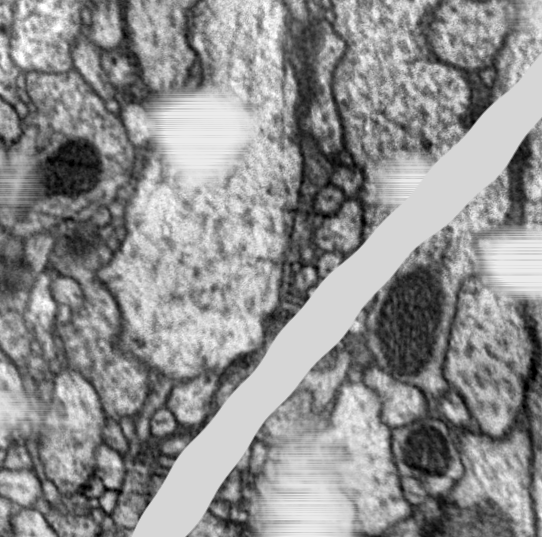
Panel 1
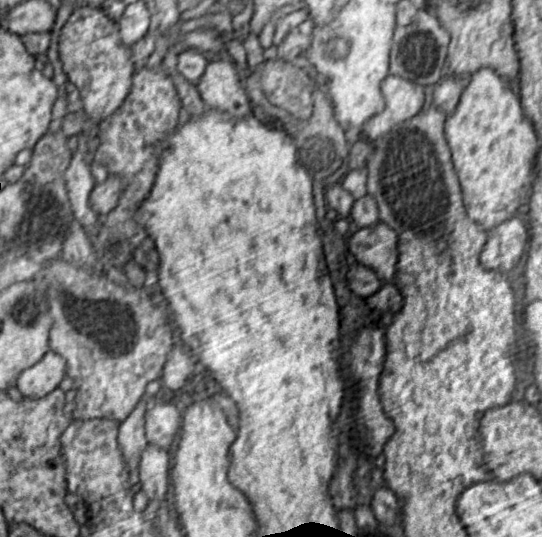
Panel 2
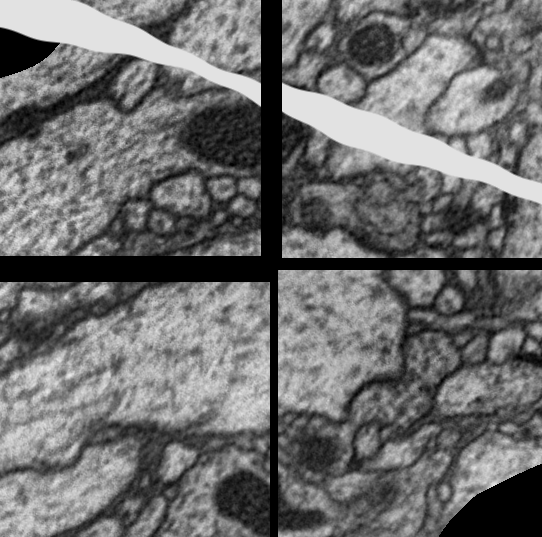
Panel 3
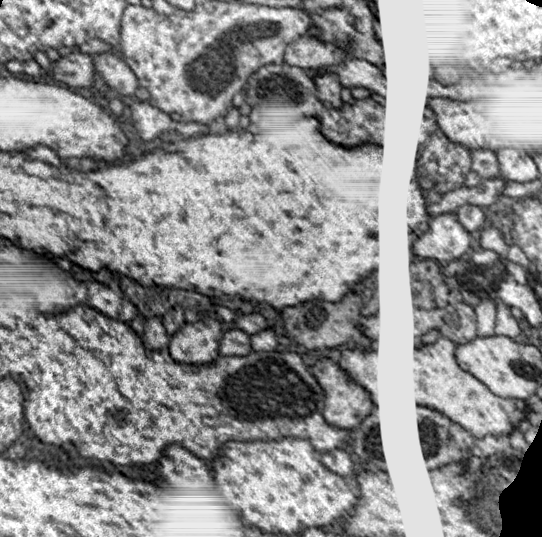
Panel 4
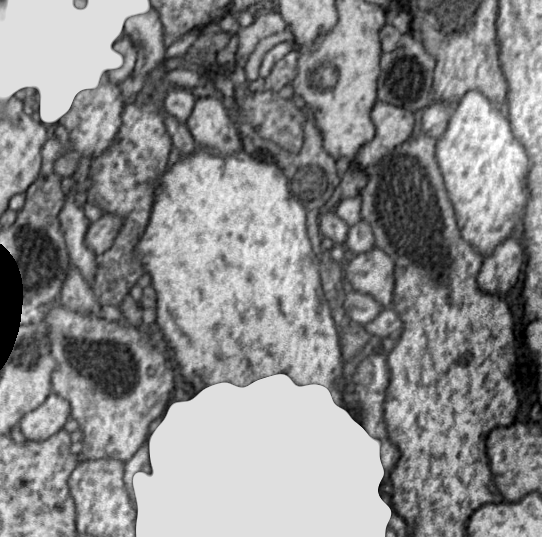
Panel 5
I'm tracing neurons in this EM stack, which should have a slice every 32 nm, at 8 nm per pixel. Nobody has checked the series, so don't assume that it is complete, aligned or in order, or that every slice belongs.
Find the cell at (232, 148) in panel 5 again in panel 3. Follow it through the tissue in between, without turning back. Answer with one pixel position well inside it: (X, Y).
(418, 284)

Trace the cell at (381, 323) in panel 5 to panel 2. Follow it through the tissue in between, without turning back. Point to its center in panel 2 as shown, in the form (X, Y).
(387, 299)

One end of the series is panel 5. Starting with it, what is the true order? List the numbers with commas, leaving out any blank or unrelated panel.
5, 2, 1, 3, 4

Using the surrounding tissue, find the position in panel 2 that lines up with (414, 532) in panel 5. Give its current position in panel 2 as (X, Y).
(405, 506)

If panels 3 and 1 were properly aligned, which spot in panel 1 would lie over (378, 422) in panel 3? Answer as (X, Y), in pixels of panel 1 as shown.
(77, 308)

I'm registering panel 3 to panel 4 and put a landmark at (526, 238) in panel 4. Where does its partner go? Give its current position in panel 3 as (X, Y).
(509, 253)

